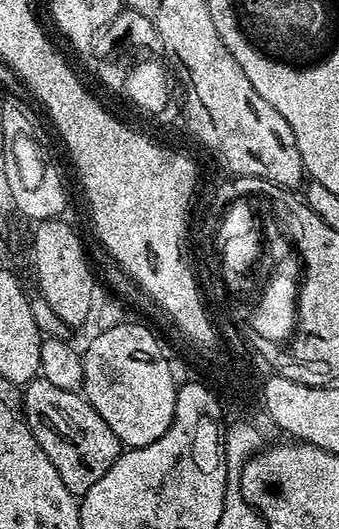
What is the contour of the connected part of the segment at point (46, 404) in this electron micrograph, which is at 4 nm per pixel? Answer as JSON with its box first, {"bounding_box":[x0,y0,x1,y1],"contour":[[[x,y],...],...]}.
{"bounding_box":[21,376,120,499],"contour":[[[38,376],[25,386],[21,413],[31,428],[33,439],[37,439],[45,455],[49,455],[49,463],[57,467],[61,483],[69,487],[76,499],[82,499],[120,455],[117,435],[113,435],[109,423],[97,415],[87,398],[73,391],[61,391],[61,387],[53,387],[44,377]]]}

